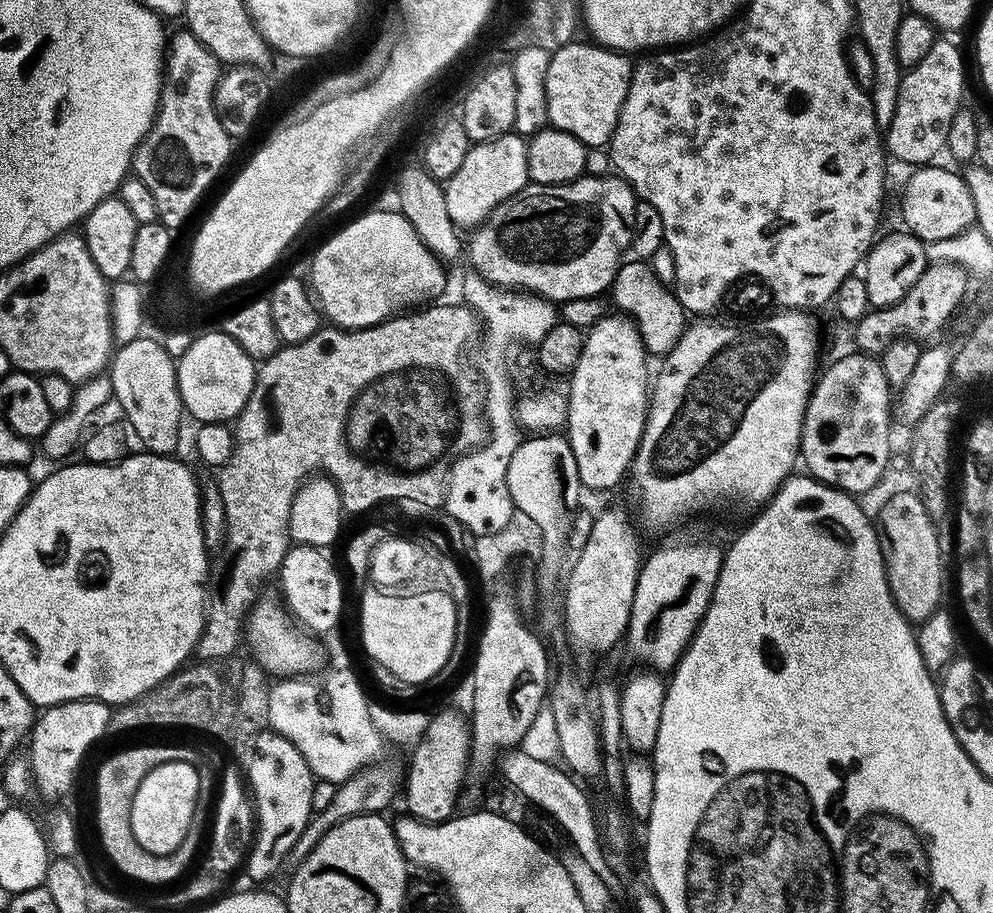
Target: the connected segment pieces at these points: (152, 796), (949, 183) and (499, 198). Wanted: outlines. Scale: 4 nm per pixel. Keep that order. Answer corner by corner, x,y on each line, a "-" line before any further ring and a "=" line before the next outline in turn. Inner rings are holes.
166,761
142,778
133,796
130,826
133,827
134,838
138,838
152,856
170,856
186,838
187,828
194,818
199,782
197,765
186,761
=
920,166
908,180
904,188
904,197
900,200
900,212
904,215
903,227
925,245
940,239
954,238
976,224
974,198
966,186
963,175
958,171
937,166
=
515,131
507,132
502,138
473,144
462,161
462,167
444,184
446,210
457,229
475,230
483,224
494,209
502,202
517,196
527,184
528,145
525,137
516,136

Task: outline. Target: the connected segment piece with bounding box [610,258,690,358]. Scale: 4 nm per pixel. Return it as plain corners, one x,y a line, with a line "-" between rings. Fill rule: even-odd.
635,258
621,263
612,280
610,297
617,304
623,315
631,318
640,329
640,337
644,340
644,350
652,358
663,358
678,346
685,328
690,323
689,313
684,311
682,302
678,302
675,291
658,278
651,263

